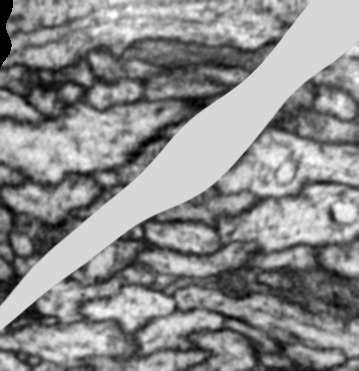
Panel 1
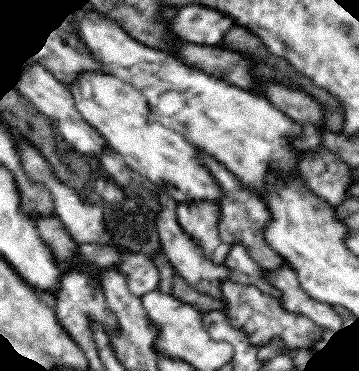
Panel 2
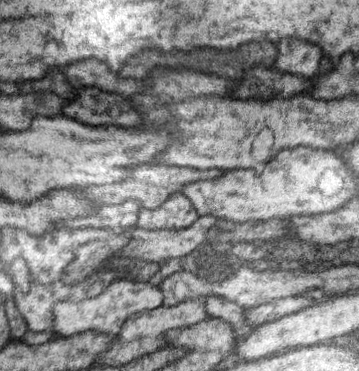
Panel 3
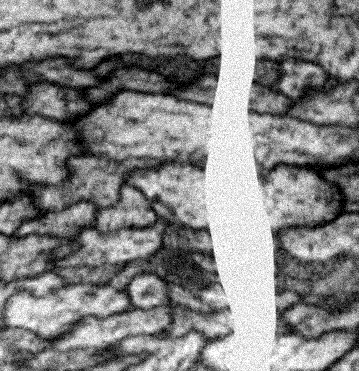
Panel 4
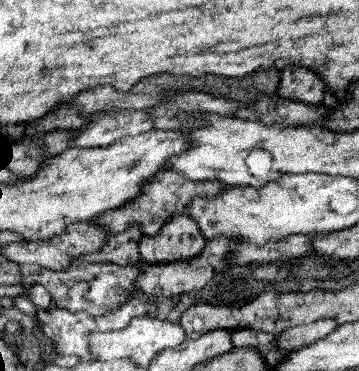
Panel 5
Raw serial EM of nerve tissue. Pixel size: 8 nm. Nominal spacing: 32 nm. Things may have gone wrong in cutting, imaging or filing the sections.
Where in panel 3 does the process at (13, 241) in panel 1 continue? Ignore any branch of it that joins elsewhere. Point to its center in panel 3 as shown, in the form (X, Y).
(19, 273)

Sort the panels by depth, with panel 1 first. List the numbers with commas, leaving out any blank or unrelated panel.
1, 5, 3, 2, 4

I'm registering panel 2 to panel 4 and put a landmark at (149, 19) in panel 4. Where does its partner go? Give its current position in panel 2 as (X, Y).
(346, 59)

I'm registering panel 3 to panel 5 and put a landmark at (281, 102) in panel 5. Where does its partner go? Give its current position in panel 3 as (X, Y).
(278, 76)

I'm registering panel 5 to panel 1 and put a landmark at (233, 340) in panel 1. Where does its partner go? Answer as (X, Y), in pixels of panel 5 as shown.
(247, 356)

